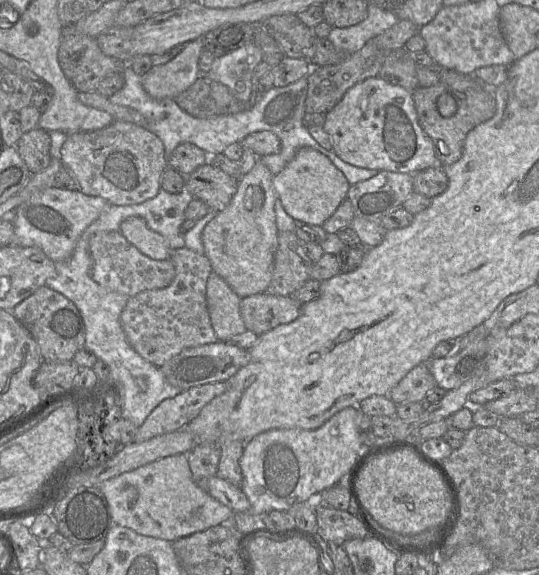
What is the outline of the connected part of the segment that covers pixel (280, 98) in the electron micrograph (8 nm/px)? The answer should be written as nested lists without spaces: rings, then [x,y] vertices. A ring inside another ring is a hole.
[[[126,66],[122,72],[124,86],[108,100],[114,104],[131,108],[147,120],[147,130],[155,134],[162,141],[166,157],[182,143],[191,143],[205,151],[209,158],[222,154],[233,143],[240,143],[250,134],[270,131],[281,141],[281,151],[278,154],[264,155],[260,161],[269,169],[273,176],[280,173],[294,158],[302,147],[312,148],[322,154],[327,151],[327,157],[345,175],[350,185],[367,180],[378,172],[350,165],[340,159],[333,150],[323,148],[309,133],[303,124],[306,114],[305,101],[307,97],[307,78],[303,77],[295,83],[284,87],[270,88],[262,98],[249,110],[232,115],[221,115],[211,118],[196,118],[182,110],[174,100],[157,100],[150,97],[143,88],[141,76]]]

